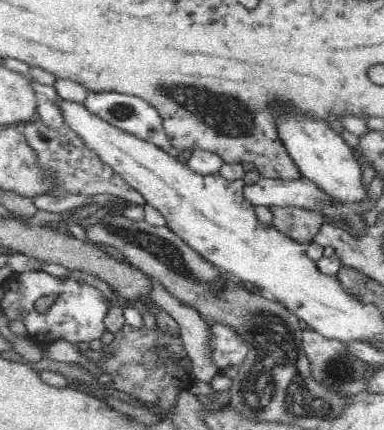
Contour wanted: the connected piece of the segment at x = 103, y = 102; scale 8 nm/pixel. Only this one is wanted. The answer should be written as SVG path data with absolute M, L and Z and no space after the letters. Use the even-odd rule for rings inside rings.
M88 91L87 98L84 100L83 104L87 107L87 111L97 117L101 117L103 121L111 124L111 126L135 135L141 140L153 143L159 148L163 148L163 151L169 153L169 155L175 158L177 157L178 151L171 144L167 133L164 131L162 116L158 113L156 108L153 108L153 106L146 100L143 100L143 98L116 92L96 93Z

